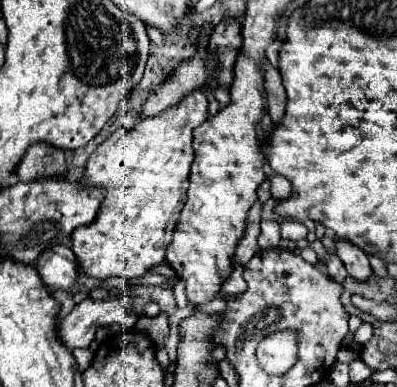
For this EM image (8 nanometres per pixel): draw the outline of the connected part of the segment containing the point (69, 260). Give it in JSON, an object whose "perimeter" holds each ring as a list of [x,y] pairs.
{"perimeter":[[[53,246],[45,250],[37,260],[37,272],[45,286],[69,290],[77,278],[75,254],[67,246]]]}

